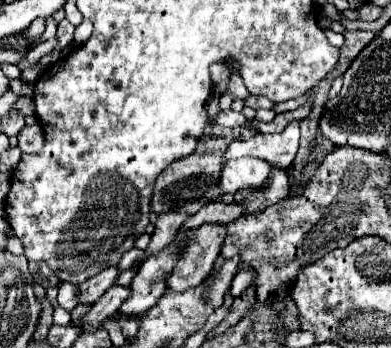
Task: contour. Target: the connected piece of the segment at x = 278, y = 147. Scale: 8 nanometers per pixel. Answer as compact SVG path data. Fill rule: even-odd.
M292 120L278 134L258 134L250 140L234 140L226 150L226 160L254 156L268 160L272 166L288 168L300 148L300 124L302 120Z

